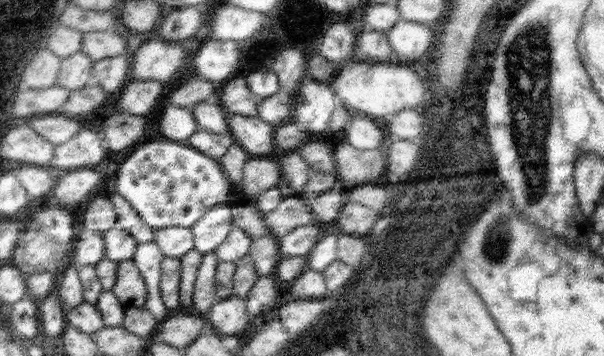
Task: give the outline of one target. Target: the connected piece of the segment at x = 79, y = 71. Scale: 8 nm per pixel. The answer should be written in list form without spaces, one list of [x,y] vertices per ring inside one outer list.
[[[82,51],[61,59],[57,85],[70,91],[80,90],[93,83],[93,60]]]

